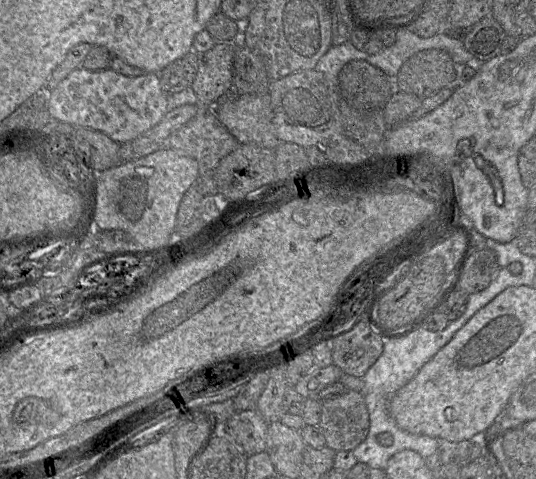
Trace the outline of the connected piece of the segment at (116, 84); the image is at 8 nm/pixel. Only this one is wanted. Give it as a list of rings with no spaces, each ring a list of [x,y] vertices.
[[[79,66],[47,94],[48,111],[55,120],[100,131],[119,144],[143,134],[168,112],[167,95],[156,73],[128,77],[111,68],[90,71]]]

